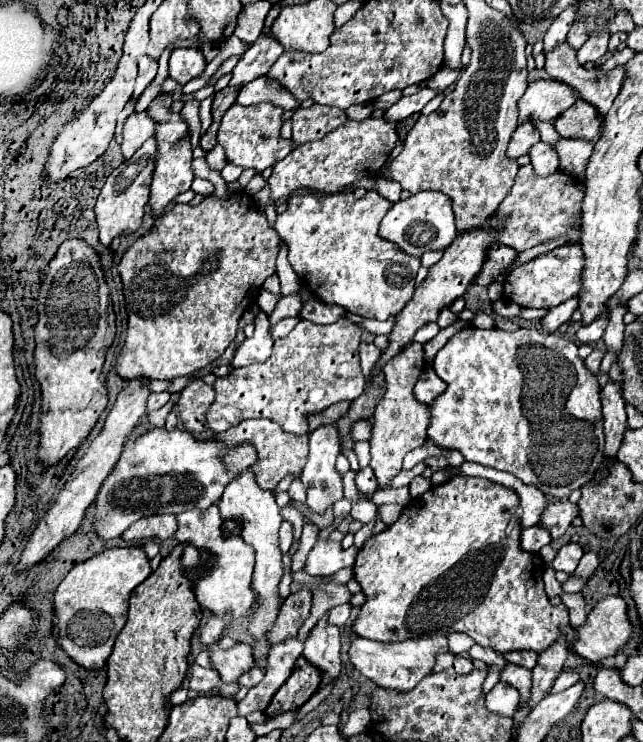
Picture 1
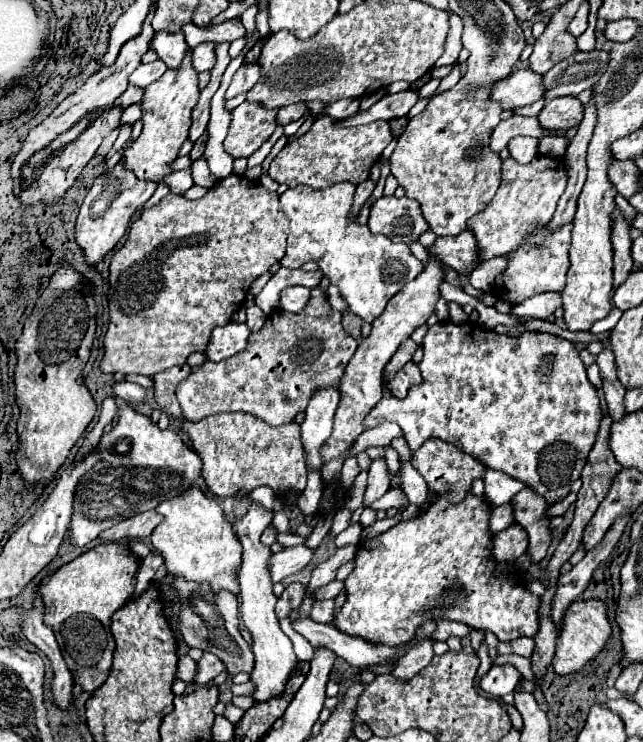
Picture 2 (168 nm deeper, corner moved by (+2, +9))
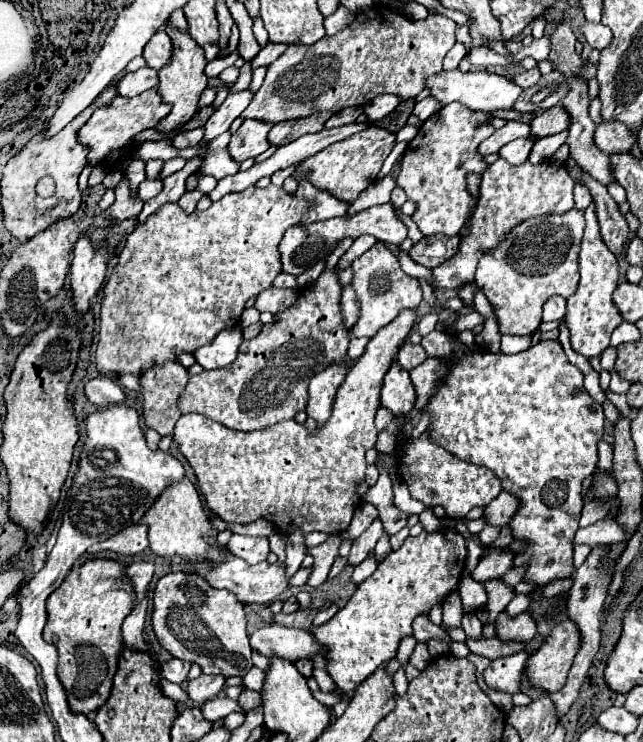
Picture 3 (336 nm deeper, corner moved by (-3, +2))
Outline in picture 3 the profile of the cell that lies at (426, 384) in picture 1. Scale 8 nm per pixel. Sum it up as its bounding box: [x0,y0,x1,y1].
[381,360,417,416]

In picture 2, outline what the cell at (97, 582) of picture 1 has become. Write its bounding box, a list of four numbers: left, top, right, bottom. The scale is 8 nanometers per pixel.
[40,543,138,693]

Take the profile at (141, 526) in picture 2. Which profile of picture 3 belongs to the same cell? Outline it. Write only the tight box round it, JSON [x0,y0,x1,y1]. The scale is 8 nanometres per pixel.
[93,524,149,554]

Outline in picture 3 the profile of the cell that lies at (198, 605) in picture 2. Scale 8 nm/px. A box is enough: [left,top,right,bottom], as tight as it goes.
[153,572,253,678]

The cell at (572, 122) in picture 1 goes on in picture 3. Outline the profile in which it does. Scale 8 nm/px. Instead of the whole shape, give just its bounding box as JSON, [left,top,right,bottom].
[529,106,571,136]

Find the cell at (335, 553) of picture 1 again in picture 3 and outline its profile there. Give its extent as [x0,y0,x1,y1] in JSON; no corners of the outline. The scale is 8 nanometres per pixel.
[197,556,289,604]

